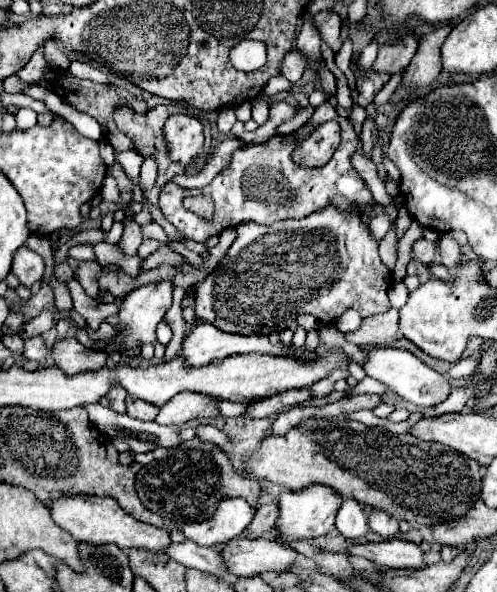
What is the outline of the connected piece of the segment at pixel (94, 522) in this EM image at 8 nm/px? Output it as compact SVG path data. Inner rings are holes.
M62 498L60 504L56 502L50 506L50 512L52 512L54 522L78 542L88 542L94 546L116 544L122 550L142 548L142 550L148 550L154 554L166 552L166 548L172 544L170 534L164 528L136 522L120 506L116 506L116 502L112 502L112 498Z

